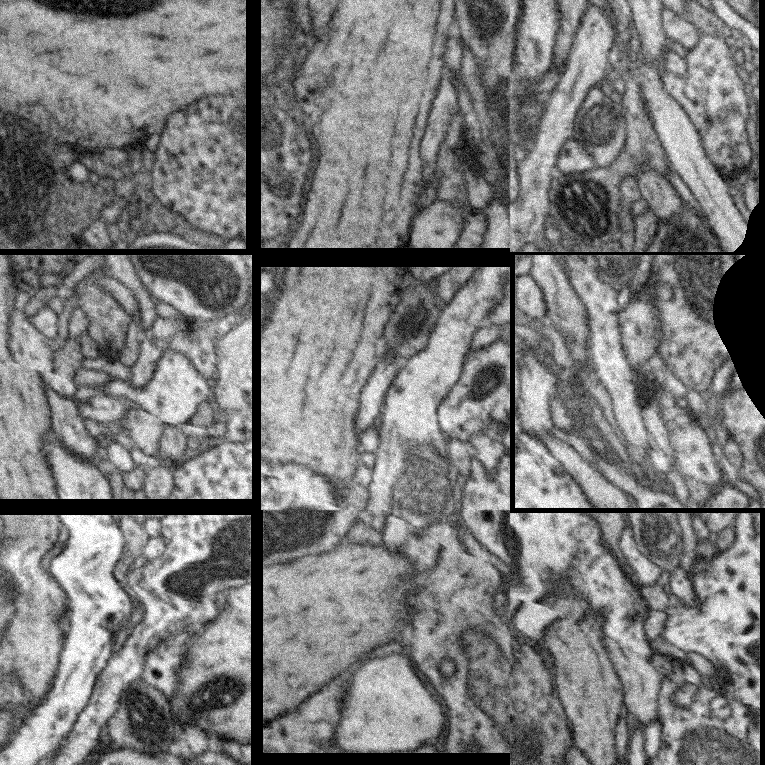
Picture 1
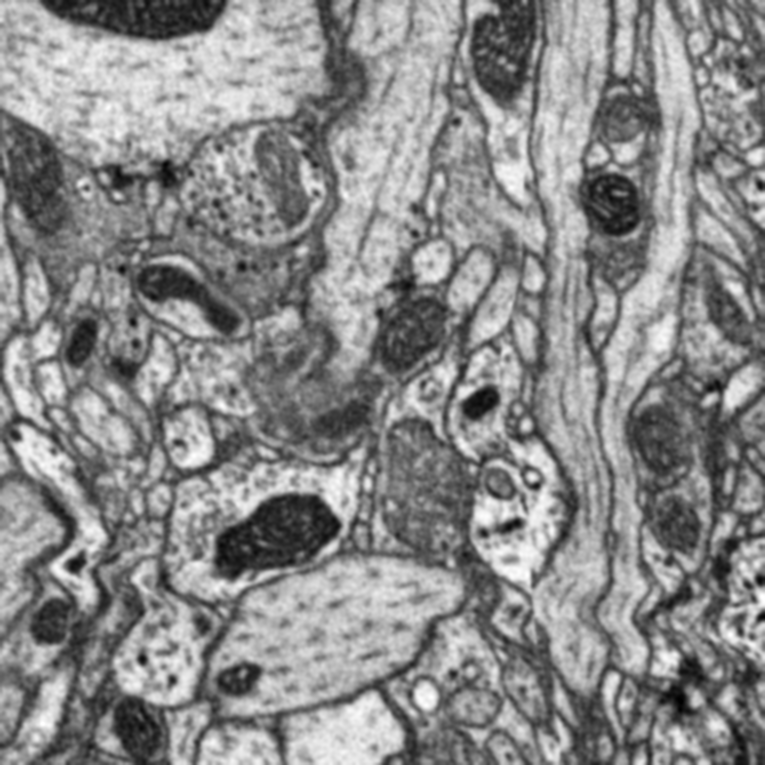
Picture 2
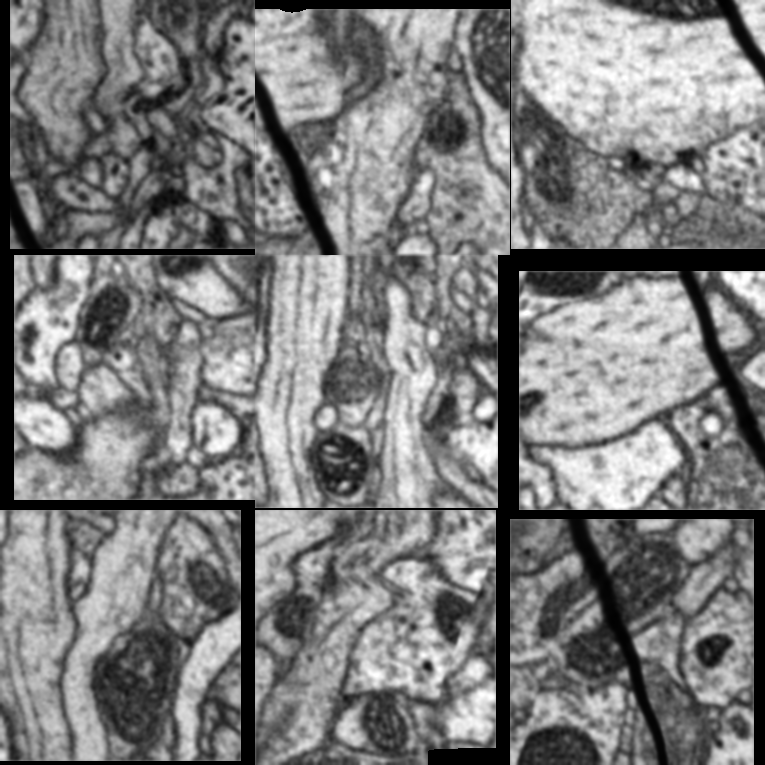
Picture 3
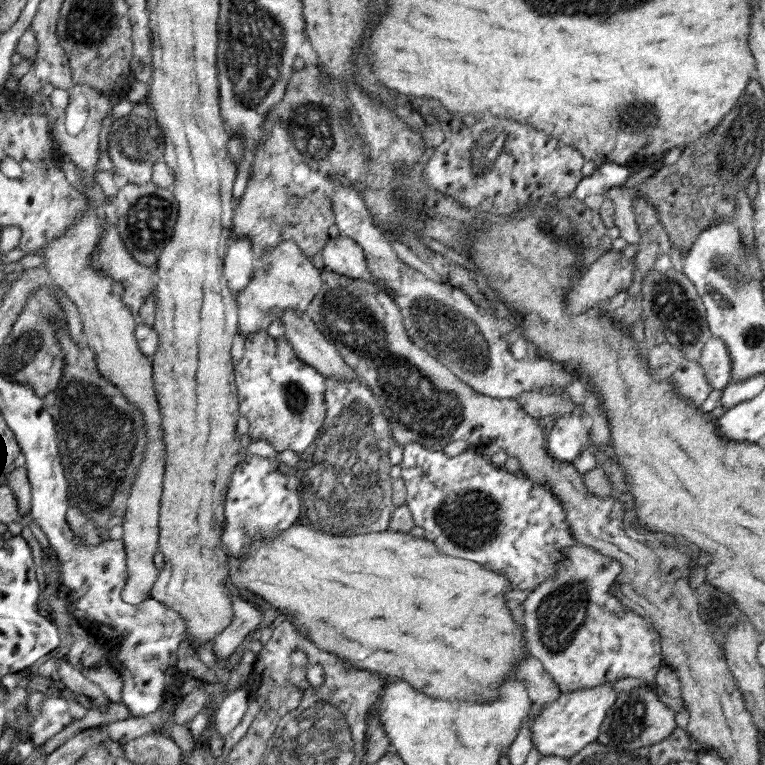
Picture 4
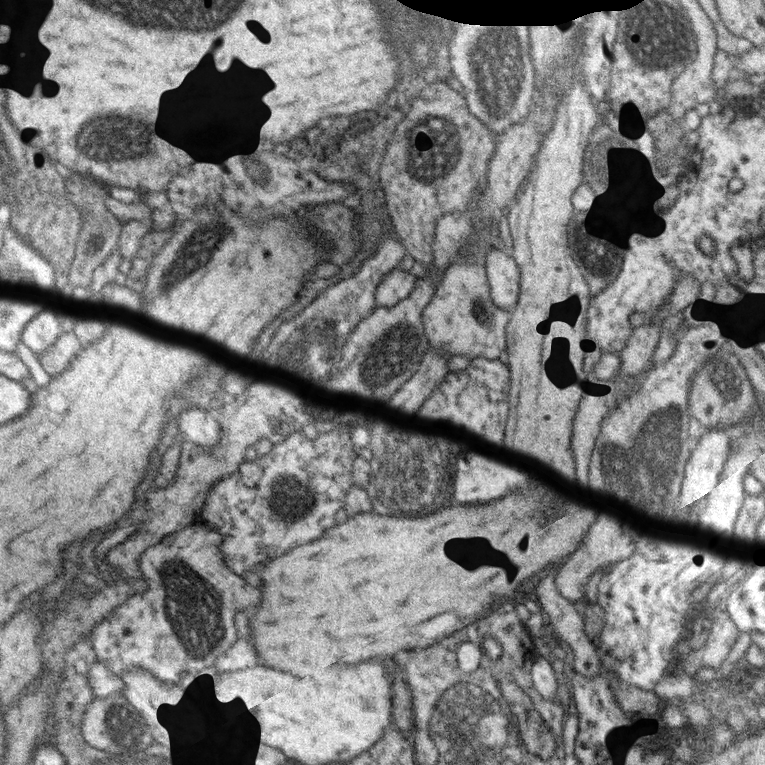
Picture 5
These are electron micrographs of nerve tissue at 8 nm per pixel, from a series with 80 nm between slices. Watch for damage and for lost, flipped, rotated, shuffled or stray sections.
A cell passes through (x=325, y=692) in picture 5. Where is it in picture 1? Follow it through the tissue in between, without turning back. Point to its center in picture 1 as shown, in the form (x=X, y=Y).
(x=386, y=710)

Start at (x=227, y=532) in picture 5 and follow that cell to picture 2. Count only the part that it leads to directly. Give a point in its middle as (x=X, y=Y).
(x=235, y=528)

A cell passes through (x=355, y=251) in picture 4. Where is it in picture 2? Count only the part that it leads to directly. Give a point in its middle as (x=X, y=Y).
(x=434, y=264)

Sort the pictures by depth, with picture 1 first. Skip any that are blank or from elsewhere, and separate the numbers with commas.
1, 2, 3, 4, 5

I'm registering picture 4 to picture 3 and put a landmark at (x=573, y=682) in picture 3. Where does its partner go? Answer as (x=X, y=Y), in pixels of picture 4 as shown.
(x=456, y=439)

